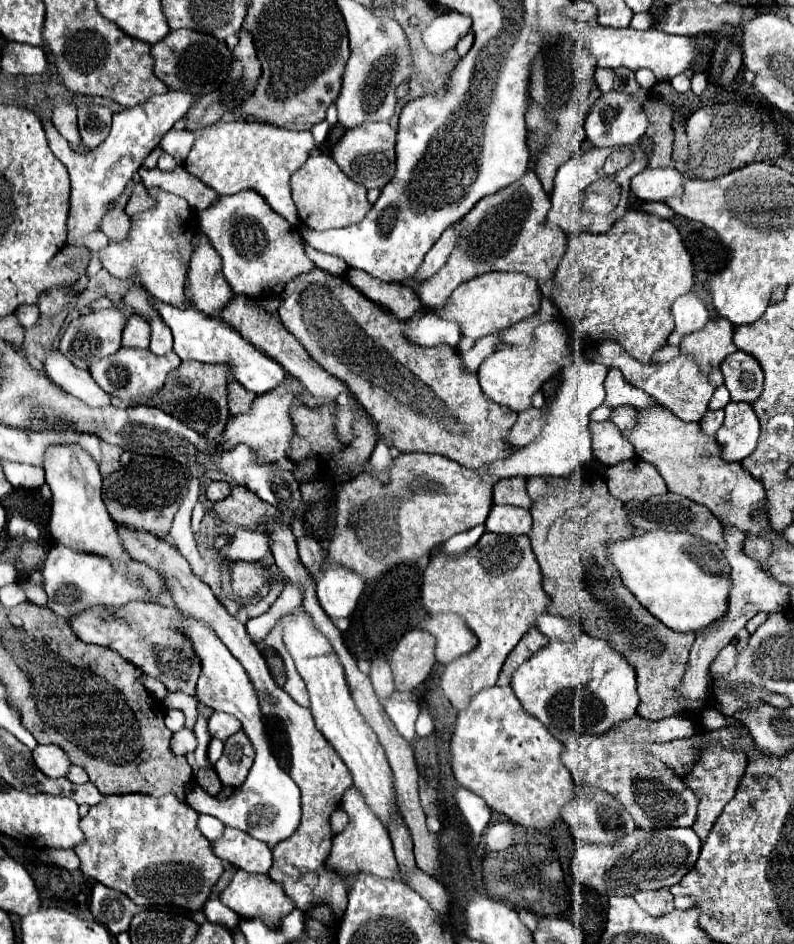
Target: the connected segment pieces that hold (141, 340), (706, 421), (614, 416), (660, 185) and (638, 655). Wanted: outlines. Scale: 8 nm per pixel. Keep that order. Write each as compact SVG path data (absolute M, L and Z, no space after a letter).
M129 315L127 325L123 327L123 347L135 347L135 349L147 349L149 345L149 323L139 315Z
M721 409L721 411L707 411L705 417L699 421L703 433L707 433L707 435L715 435L717 429L723 425L723 417L725 417L723 409Z
M621 405L621 407L615 407L613 413L611 413L611 421L625 433L625 431L631 431L637 423L637 409L631 407L631 405Z
M675 167L645 169L631 181L633 193L643 201L665 201L683 193L683 175Z
M575 473L571 477L529 477L527 493L533 501L533 505L529 507L533 515L533 529L529 533L529 541L543 571L543 589L551 597L547 611L567 617L569 621L575 621L577 615L585 633L589 633L591 637L607 639L637 669L637 693L641 697L637 709L639 717L657 721L669 715L687 715L689 707L675 699L675 689L679 687L687 669L689 649L695 641L695 633L677 633L659 623L659 619L655 619L623 585L619 571L607 559L607 543L631 537L635 527L627 519L627 509L623 507L623 503L609 495L603 475L585 477L583 473Z

